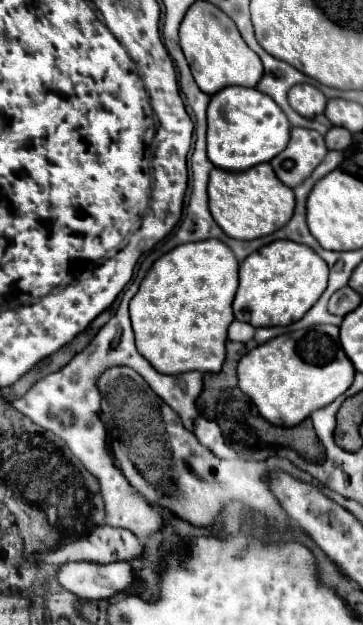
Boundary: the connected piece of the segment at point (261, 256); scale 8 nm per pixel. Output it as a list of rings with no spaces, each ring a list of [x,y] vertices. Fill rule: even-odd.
[[[274,241],[240,263],[240,287],[234,299],[234,317],[254,327],[290,325],[318,301],[328,283],[328,265],[302,243]]]

